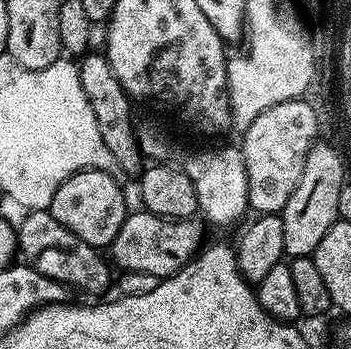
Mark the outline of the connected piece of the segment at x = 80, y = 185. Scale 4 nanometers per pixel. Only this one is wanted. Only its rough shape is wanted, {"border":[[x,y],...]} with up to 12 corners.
{"border":[[77,171],[48,209],[80,241],[109,248],[128,214],[109,171]]}

